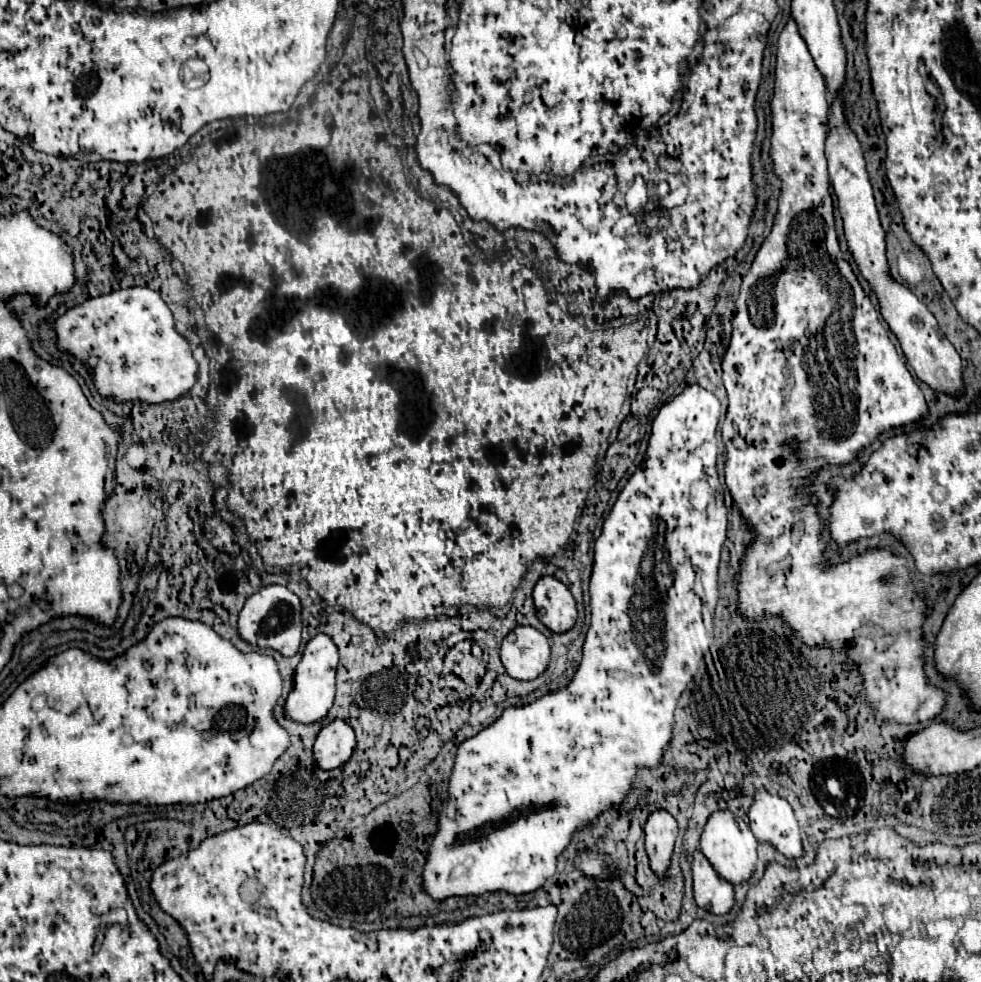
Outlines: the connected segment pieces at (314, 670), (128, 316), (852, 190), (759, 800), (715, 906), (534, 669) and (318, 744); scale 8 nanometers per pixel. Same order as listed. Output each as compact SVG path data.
M317 634L307 642L303 656L301 656L301 662L295 668L293 690L289 692L285 706L283 706L285 716L289 720L301 722L301 724L313 724L313 722L327 718L327 712L333 706L333 698L335 698L335 668L337 668L337 662L339 662L337 646L333 644L333 640L327 634Z
M145 286L117 290L89 298L69 308L53 324L57 348L75 358L99 356L93 384L103 398L121 402L161 404L175 400L195 384L197 362L183 336L177 334L173 314L163 298Z
M833 100L829 106L829 134L825 142L825 156L829 162L829 176L831 184L837 194L837 208L843 218L843 228L847 236L849 250L853 254L853 260L857 262L857 268L861 276L869 282L873 292L879 300L879 310L889 324L891 332L897 336L903 354L907 362L911 364L913 372L919 380L929 384L937 392L945 394L959 394L963 390L961 380L961 356L953 348L953 344L945 338L945 334L939 330L935 316L927 310L927 306L903 284L899 284L891 272L885 258L885 230L881 228L879 214L873 200L871 182L865 170L863 152L859 146L857 136L851 132L851 128L845 124L843 104L841 100Z
M759 788L749 810L749 826L757 840L775 846L787 858L803 854L797 818L787 800Z
M695 852L691 870L697 906L711 914L729 914L735 906L733 886L715 876L715 868L711 868L711 864L701 852Z
M517 626L515 640L505 638L501 644L501 662L509 676L517 680L533 680L543 674L549 664L549 640L533 626Z
M333 720L321 728L313 744L313 758L317 768L333 770L345 764L355 750L355 732L343 720Z

